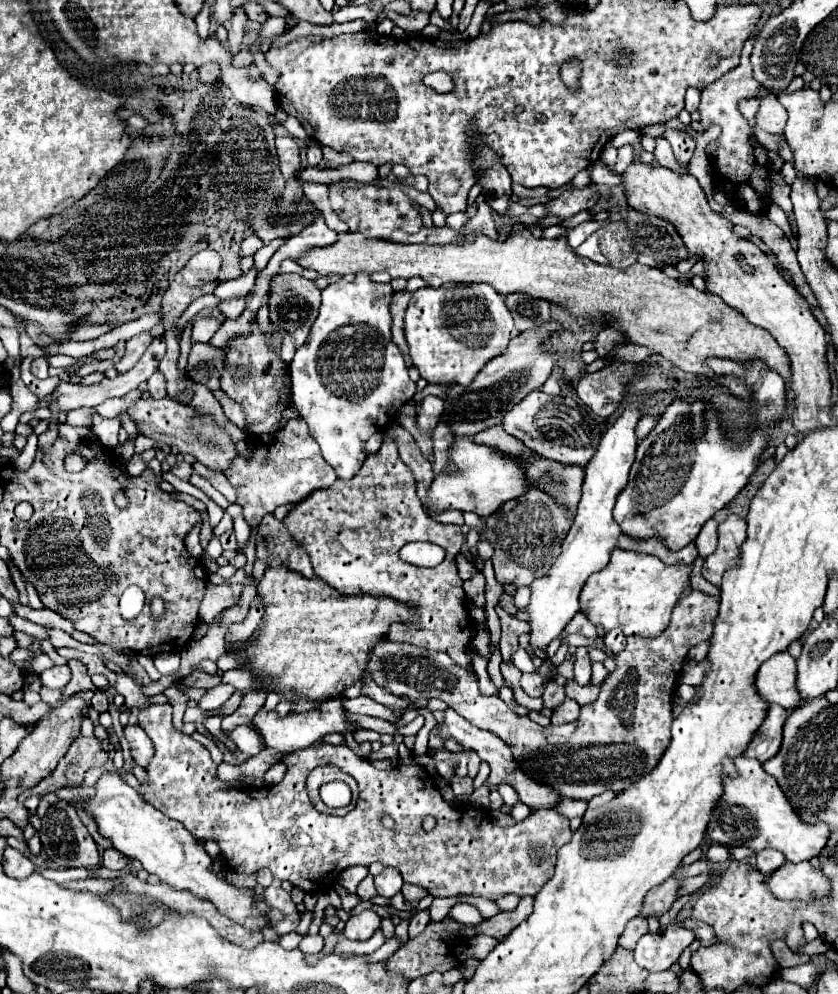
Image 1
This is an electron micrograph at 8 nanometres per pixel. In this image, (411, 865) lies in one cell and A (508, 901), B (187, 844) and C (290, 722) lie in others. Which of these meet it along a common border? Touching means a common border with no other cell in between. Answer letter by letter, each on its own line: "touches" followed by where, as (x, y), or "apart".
A: touches (508, 893)
B: touches (170, 817)
C: touches (301, 748)

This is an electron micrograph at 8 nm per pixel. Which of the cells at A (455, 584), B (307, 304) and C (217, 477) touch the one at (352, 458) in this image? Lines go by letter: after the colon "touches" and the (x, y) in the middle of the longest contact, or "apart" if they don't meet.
A: touches (355, 474)
B: touches (314, 321)
C: apart

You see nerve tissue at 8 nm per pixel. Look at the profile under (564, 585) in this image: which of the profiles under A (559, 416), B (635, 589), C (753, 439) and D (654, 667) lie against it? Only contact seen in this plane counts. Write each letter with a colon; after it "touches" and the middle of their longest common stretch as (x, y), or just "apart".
A: touches (597, 446)
B: touches (591, 574)
C: touches (623, 489)
D: apart

